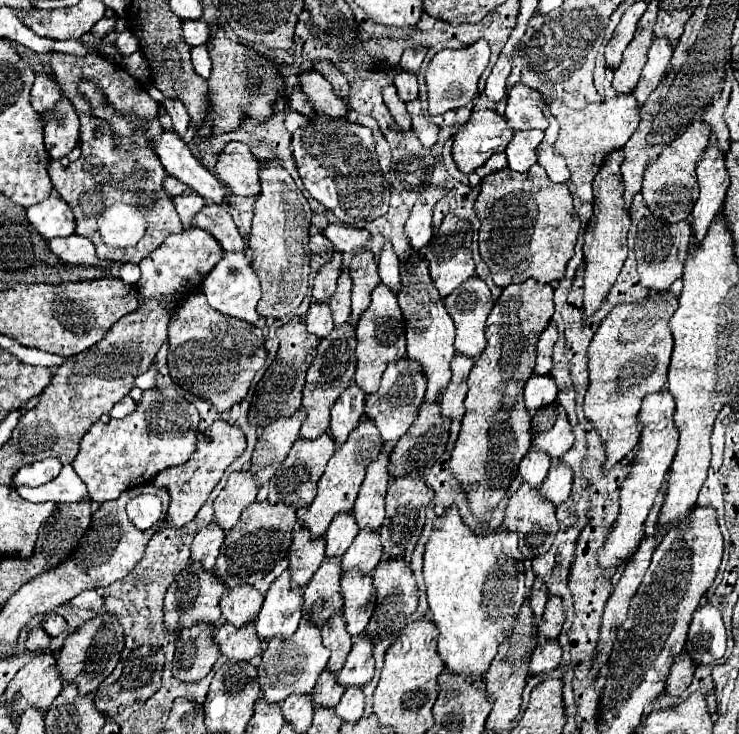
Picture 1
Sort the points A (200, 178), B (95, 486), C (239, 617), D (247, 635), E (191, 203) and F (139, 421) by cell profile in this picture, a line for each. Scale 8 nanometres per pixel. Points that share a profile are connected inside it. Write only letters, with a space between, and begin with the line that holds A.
A
B F
C
D
E

